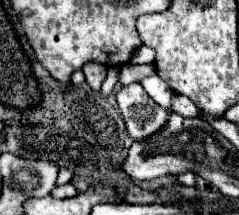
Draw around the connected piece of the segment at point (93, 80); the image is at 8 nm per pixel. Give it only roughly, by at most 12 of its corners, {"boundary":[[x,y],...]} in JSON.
{"boundary":[[97,62],[83,66],[89,86],[99,90],[105,80],[107,66]]}

